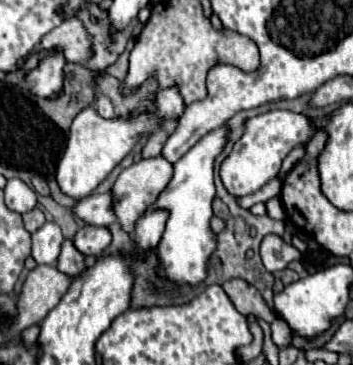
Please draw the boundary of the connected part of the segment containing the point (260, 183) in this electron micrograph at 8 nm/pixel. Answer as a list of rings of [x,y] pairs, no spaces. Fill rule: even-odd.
[[[270,111],[254,119],[248,119],[244,137],[234,145],[230,157],[222,163],[220,177],[224,187],[232,191],[232,195],[236,197],[256,193],[268,183],[268,179],[278,175],[282,159],[290,153],[290,149],[294,149],[300,143],[308,143],[312,135],[314,135],[314,123],[310,123],[300,113]]]

